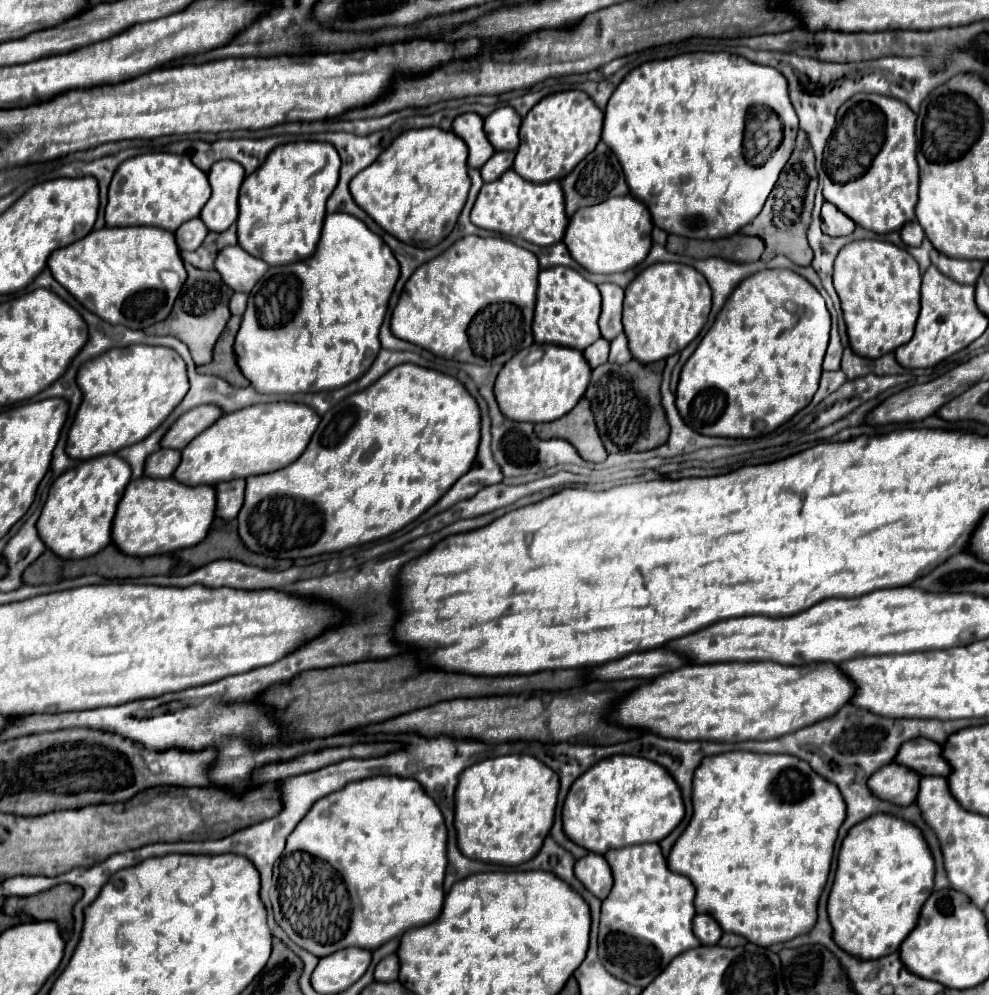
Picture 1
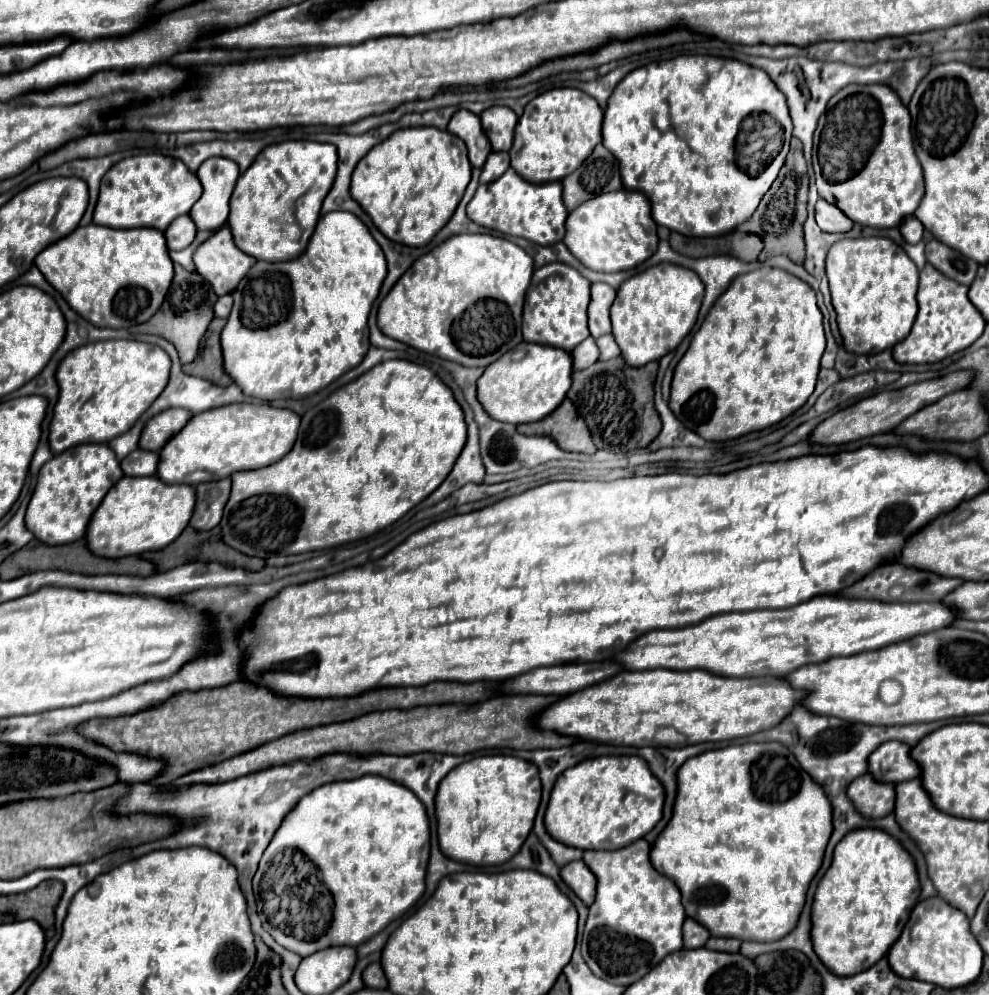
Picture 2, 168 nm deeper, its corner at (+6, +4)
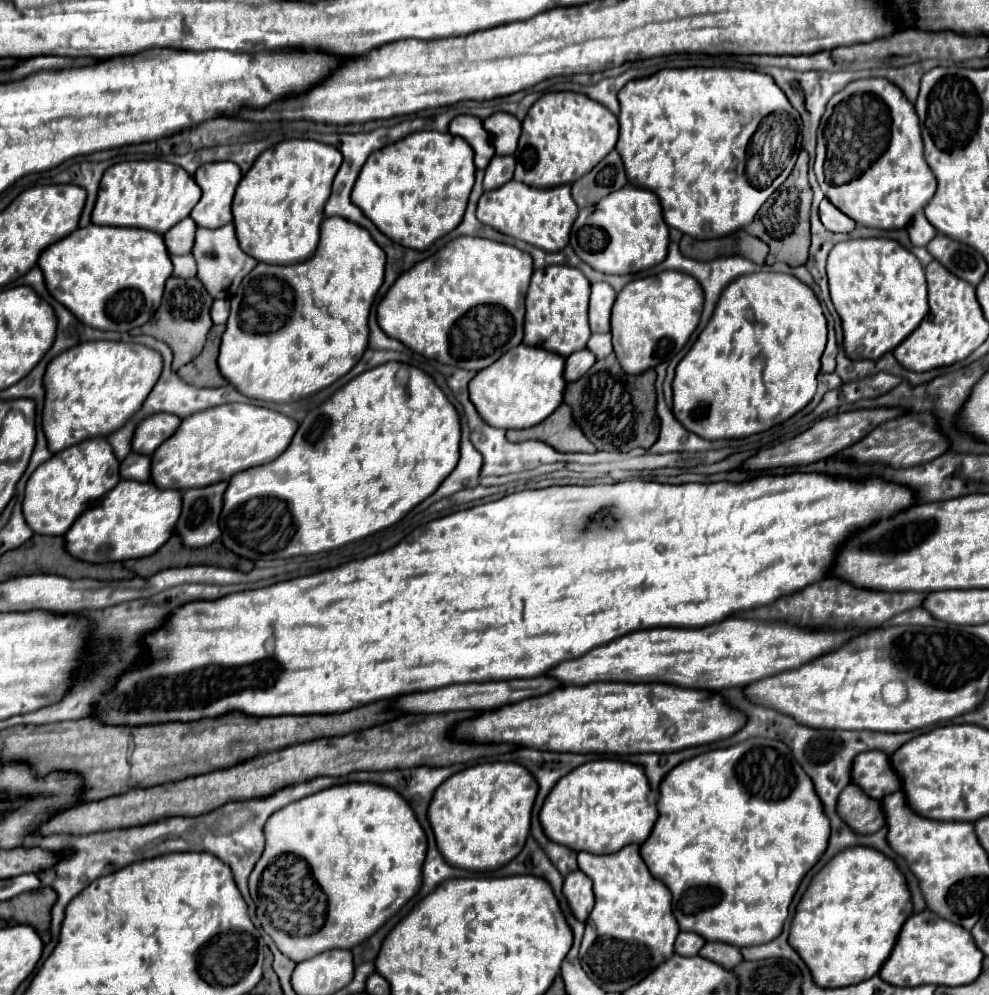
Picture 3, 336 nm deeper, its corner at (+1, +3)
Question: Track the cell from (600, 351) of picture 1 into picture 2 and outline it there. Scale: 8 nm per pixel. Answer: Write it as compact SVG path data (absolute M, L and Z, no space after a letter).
M589 336L571 352L571 356L573 356L573 370L583 370L599 360L599 348L595 340Z

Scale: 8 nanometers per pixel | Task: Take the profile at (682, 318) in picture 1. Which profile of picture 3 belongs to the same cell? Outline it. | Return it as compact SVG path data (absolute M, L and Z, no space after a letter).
M664 271L660 275L630 281L616 297L610 321L614 353L622 369L630 375L638 375L676 355L698 327L702 303L702 287L686 273Z

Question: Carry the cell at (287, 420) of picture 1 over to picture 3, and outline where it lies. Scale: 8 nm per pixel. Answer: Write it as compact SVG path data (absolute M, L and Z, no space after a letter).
M248 403L220 405L194 413L182 419L180 429L176 429L176 433L154 451L156 461L152 455L150 481L160 489L178 491L228 481L238 471L264 465L278 457L292 441L296 427L296 421L290 417Z

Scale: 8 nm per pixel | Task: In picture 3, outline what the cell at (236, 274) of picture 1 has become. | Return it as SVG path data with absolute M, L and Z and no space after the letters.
M228 223L224 227L218 229L196 229L196 239L194 239L194 247L192 247L192 255L196 259L198 265L198 279L202 281L204 289L214 297L214 299L230 299L240 281L254 269L254 265L258 263L254 257L246 255L236 239L234 233L234 223Z

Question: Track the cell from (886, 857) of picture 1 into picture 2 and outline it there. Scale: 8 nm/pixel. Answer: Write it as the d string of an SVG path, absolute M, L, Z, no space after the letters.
M857 828L835 848L835 862L821 878L811 912L811 938L817 956L839 976L857 974L887 954L905 928L921 886L911 854L879 828Z

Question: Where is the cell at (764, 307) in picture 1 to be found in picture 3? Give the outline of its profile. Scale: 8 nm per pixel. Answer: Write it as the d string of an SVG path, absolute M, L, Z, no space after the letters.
M760 271L760 273L746 275L746 277L738 277L738 281L732 281L722 291L722 297L720 297L720 301L716 305L716 311L710 317L708 325L704 327L704 331L698 335L692 349L686 353L686 357L676 367L676 377L674 377L674 383L672 383L672 389L674 389L674 407L672 407L674 417L678 417L678 421L686 429L690 429L692 433L696 433L702 439L740 439L740 437L750 437L754 433L768 431L770 427L774 427L778 423L784 423L786 419L796 415L800 409L804 409L812 401L812 397L816 393L816 375L820 371L820 357L824 353L824 347L826 347L826 317L822 315L820 301L816 299L814 291L808 285L798 281L794 275L772 273L772 271L768 271L768 273Z

